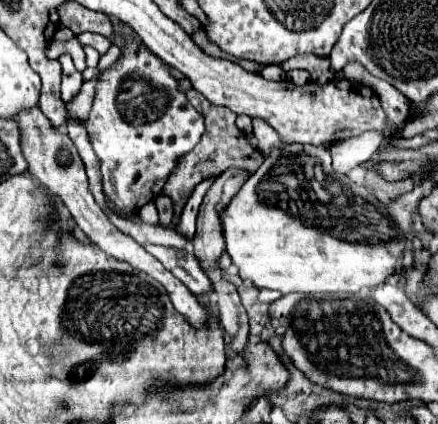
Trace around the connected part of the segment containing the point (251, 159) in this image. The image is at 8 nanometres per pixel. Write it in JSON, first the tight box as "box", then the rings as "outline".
{"box":[162,89,264,223],"outline":[[[190,89],[186,93],[188,101],[204,115],[206,119],[206,131],[198,143],[198,147],[194,147],[194,151],[182,155],[182,159],[178,159],[178,167],[174,167],[174,171],[170,173],[170,179],[166,181],[166,187],[162,189],[162,195],[168,195],[174,203],[174,219],[172,223],[178,223],[178,215],[182,213],[182,207],[186,205],[186,199],[190,197],[190,193],[194,191],[194,187],[210,177],[210,175],[220,175],[222,171],[230,169],[230,167],[238,167],[238,169],[248,169],[250,173],[254,173],[264,157],[260,153],[256,153],[256,149],[248,143],[246,135],[236,127],[236,113],[230,111],[228,107],[218,107],[218,105],[212,105],[204,95],[200,95],[198,91]]]}

